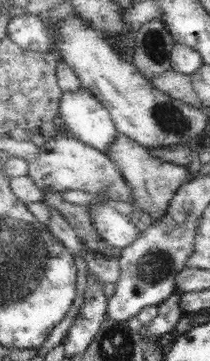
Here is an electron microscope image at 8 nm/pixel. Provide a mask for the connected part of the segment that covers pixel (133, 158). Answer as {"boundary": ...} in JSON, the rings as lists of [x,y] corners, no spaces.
{"boundary":[[[117,134],[116,141],[108,147],[108,151],[110,151],[108,153],[110,160],[121,171],[125,182],[132,189],[134,209],[143,209],[148,212],[153,222],[166,212],[166,207],[171,203],[177,188],[184,182],[189,181],[187,179],[188,166],[180,166],[153,157],[146,147],[139,145],[125,134]]]}

